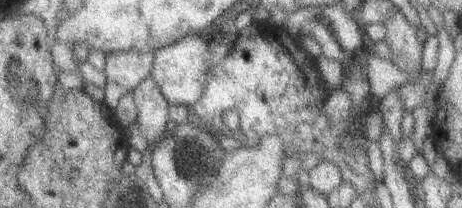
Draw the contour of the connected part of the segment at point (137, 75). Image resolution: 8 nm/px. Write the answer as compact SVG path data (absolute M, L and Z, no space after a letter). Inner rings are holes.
M124 50L122 52L109 52L105 55L105 87L103 103L106 107L111 110L118 104L118 100L122 98L122 95L127 92L132 92L138 85L139 82L149 76L149 72L151 69L151 64L153 61L153 52L145 52L142 54L141 52L136 52L135 50Z

